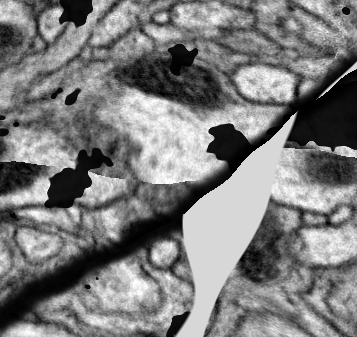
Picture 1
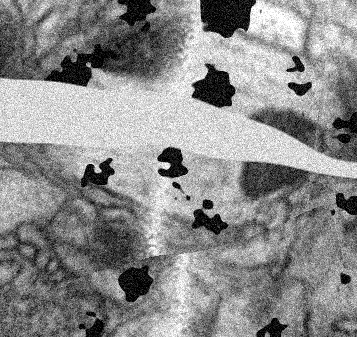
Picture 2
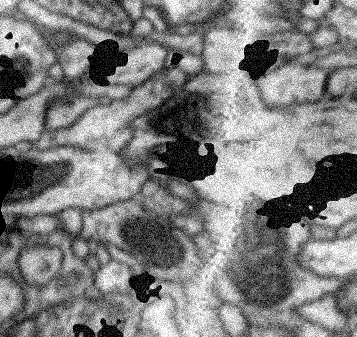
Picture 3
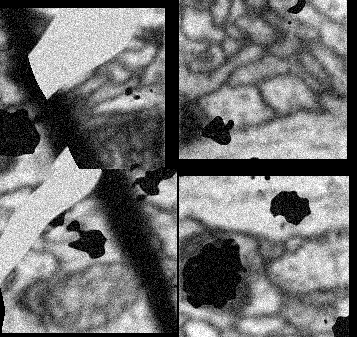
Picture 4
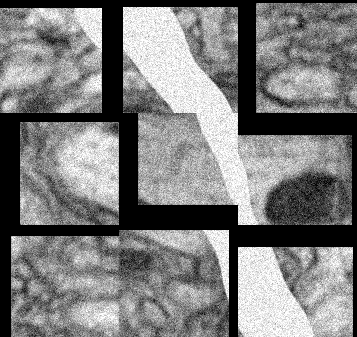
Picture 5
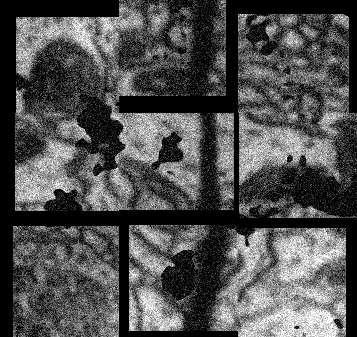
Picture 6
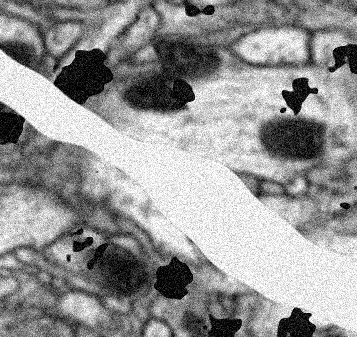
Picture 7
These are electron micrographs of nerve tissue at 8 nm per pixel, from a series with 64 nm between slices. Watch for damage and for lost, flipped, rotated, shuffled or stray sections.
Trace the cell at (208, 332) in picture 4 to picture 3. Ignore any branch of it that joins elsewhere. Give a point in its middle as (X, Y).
(234, 321)

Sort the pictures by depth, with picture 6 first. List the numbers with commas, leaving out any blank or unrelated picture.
6, 5, 2, 7, 1, 3, 4

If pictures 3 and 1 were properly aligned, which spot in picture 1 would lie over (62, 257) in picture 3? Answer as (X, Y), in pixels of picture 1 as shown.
(59, 242)

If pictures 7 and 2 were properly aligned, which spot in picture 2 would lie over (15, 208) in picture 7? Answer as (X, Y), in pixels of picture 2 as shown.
(18, 185)

